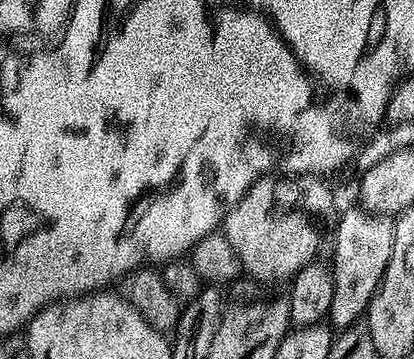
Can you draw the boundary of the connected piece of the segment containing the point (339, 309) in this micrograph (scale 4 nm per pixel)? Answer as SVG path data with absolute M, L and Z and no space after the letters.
M353 205L340 220L337 218L334 238L336 258L330 264L334 281L334 301L330 301L326 319L333 328L348 329L361 322L372 298L380 288L386 265L390 265L390 253L394 253L395 222L387 215L376 215Z

